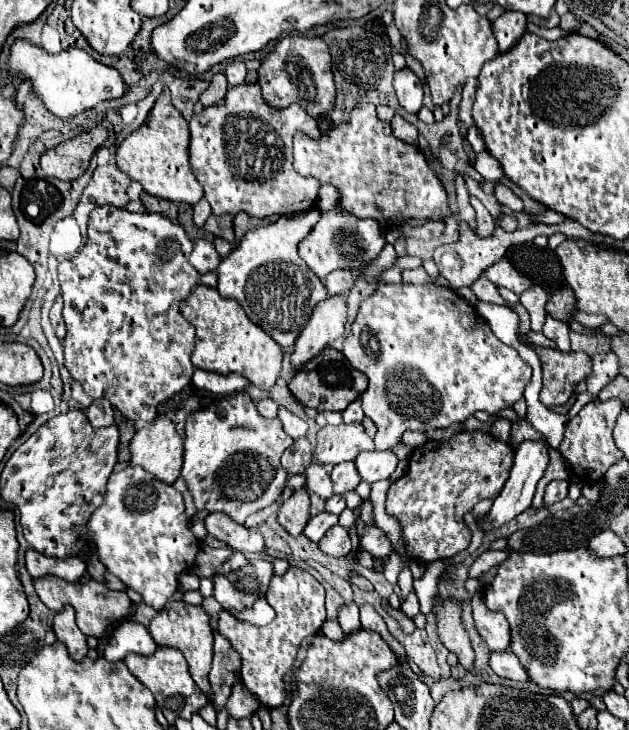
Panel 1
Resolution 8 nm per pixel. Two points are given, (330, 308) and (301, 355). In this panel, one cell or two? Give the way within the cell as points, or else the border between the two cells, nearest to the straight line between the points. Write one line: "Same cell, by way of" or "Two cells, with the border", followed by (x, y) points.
Same cell, by way of (303, 352)

